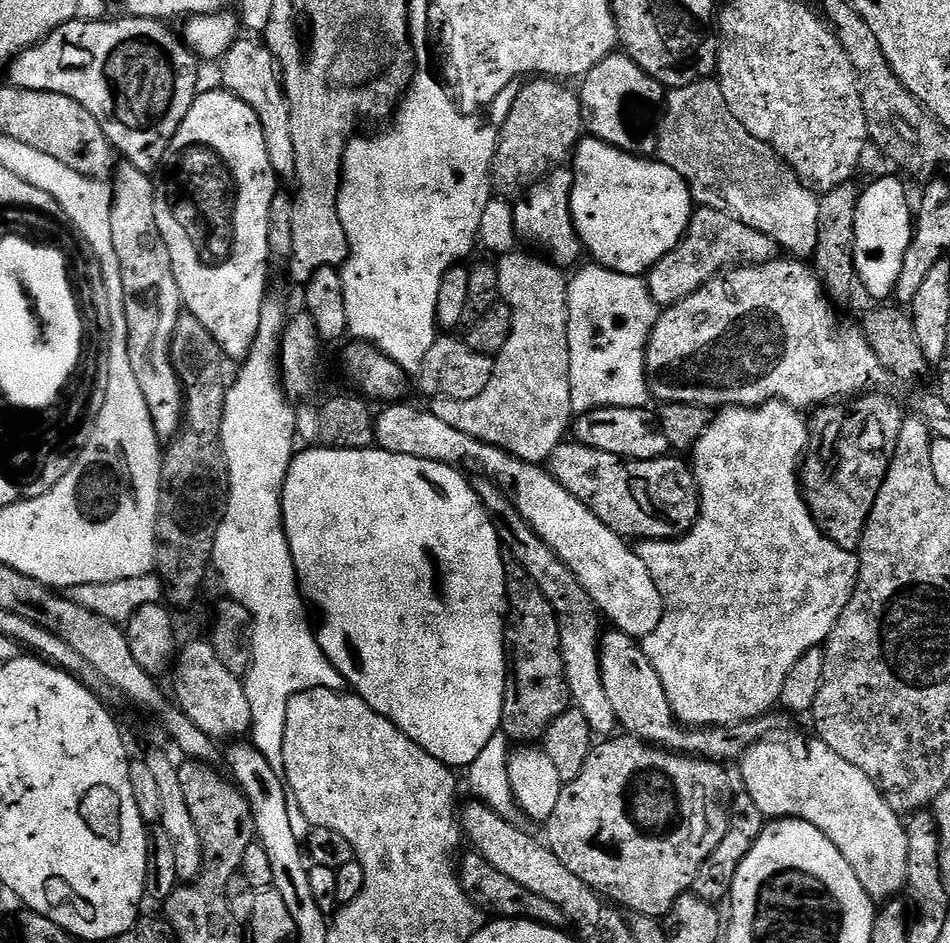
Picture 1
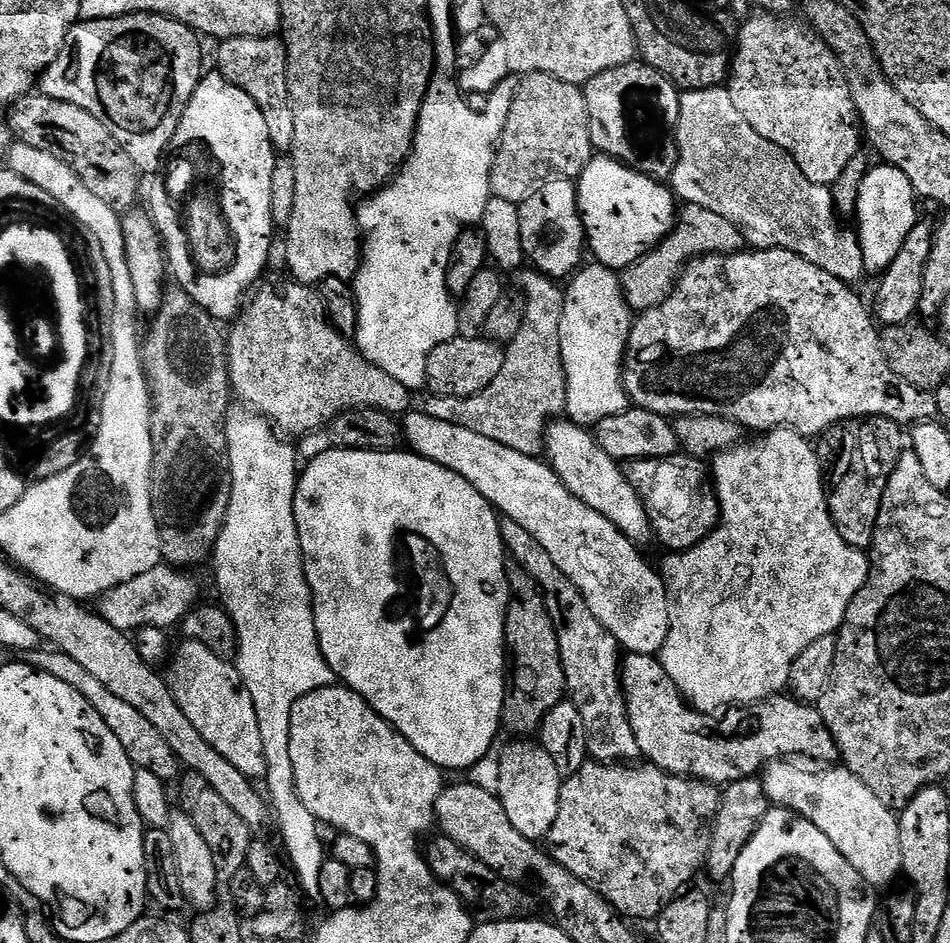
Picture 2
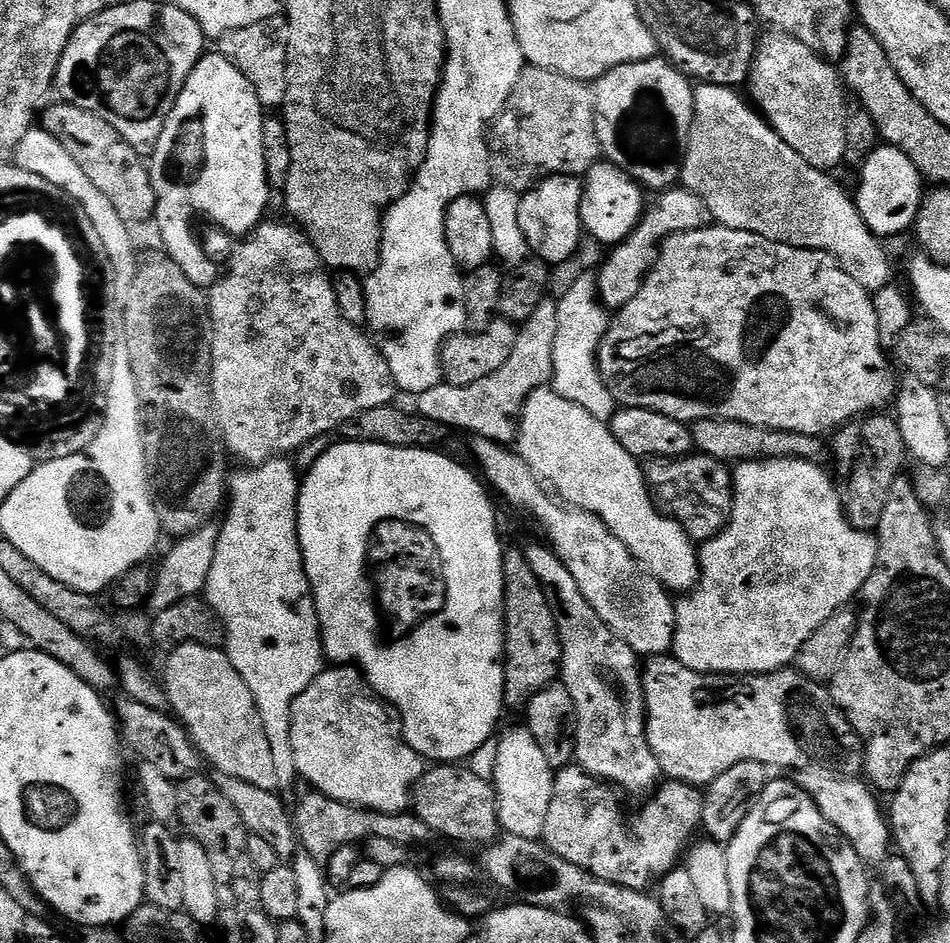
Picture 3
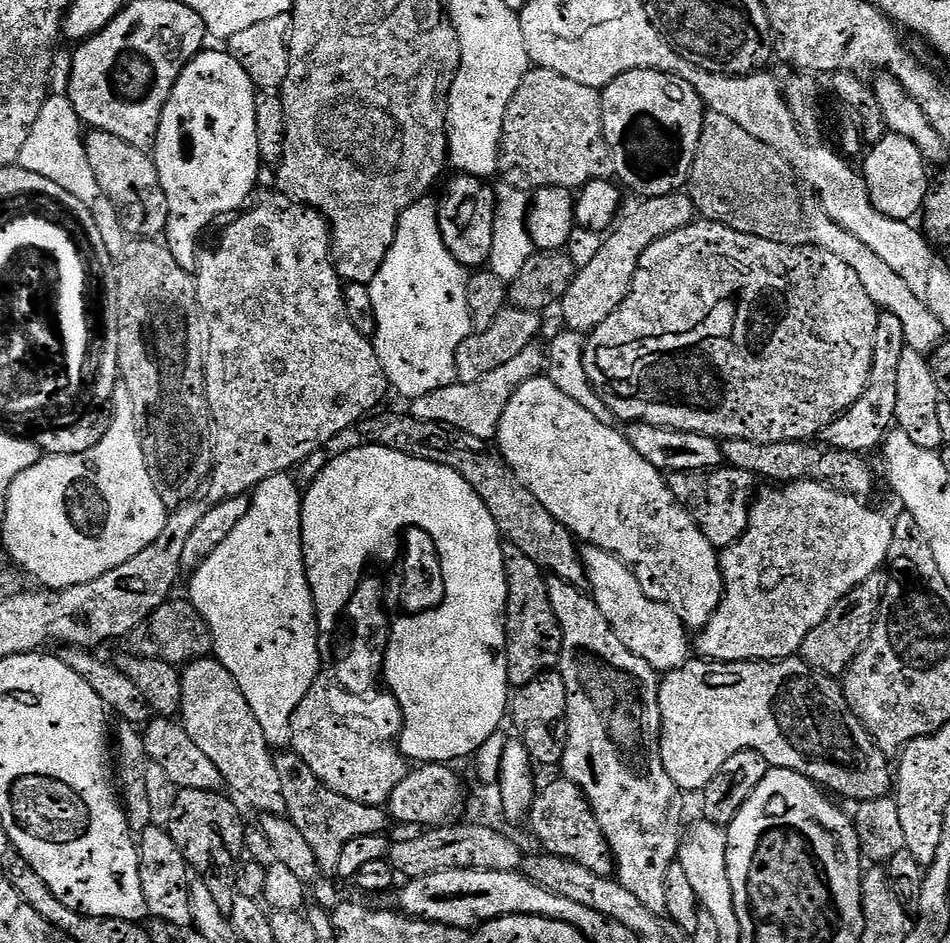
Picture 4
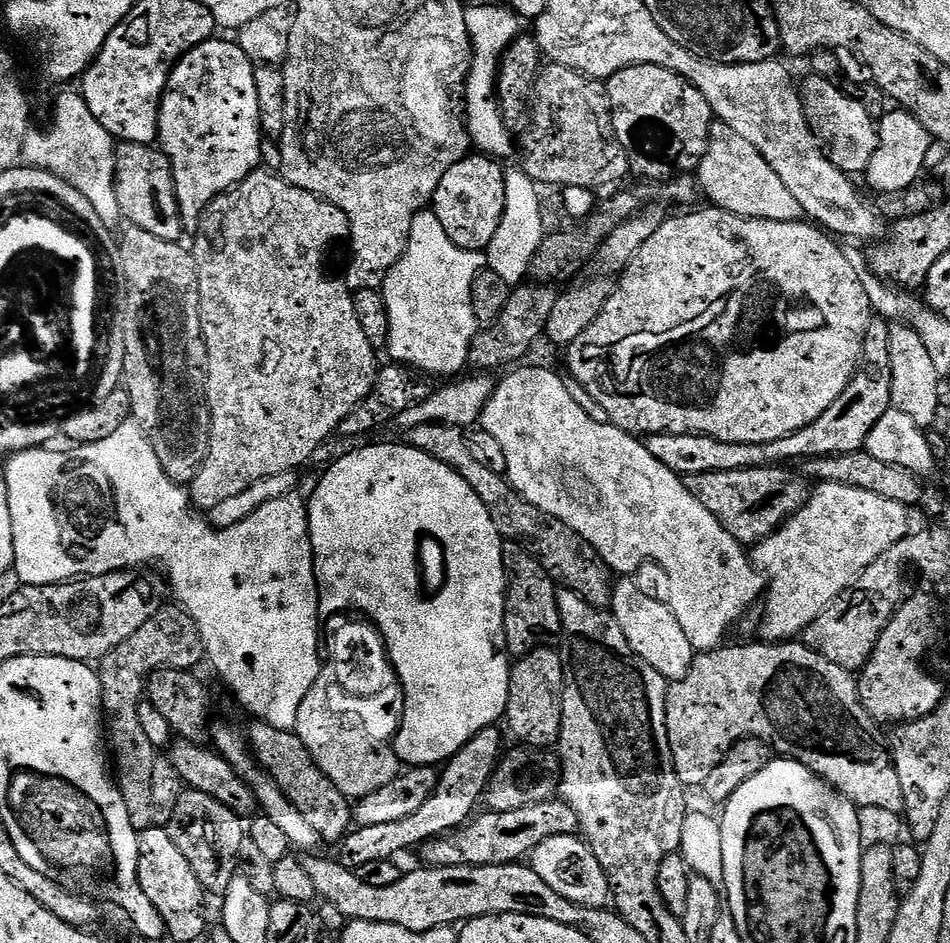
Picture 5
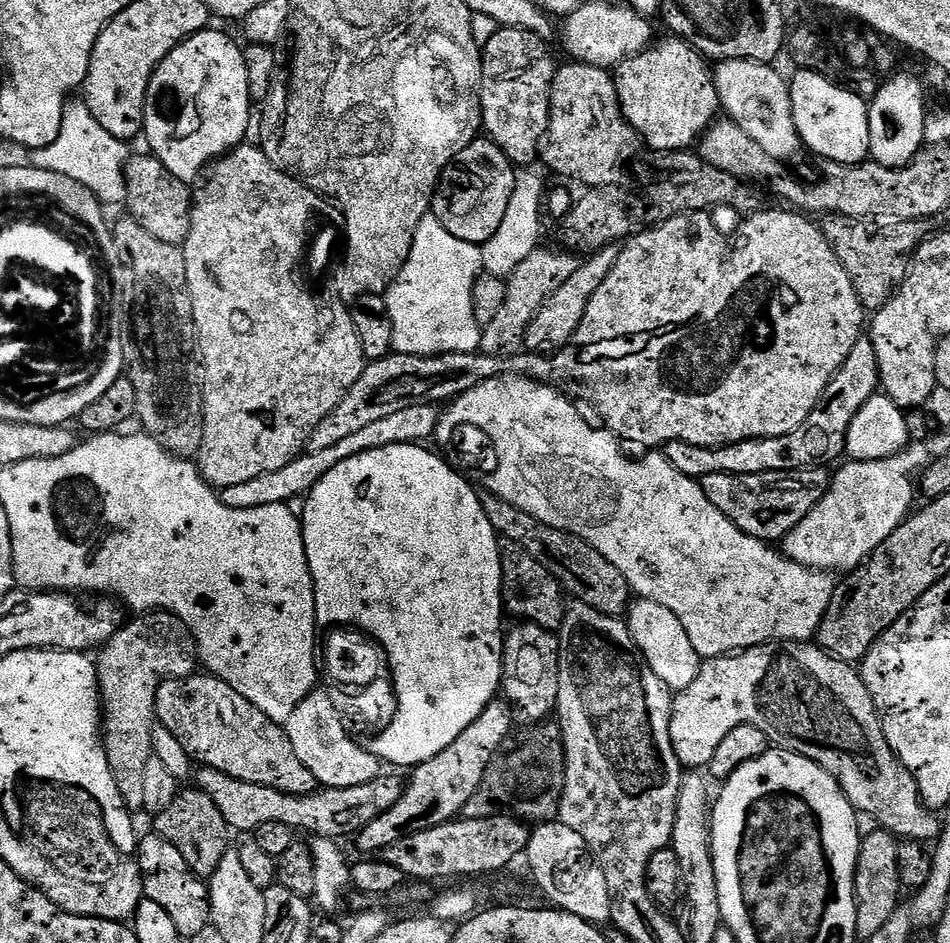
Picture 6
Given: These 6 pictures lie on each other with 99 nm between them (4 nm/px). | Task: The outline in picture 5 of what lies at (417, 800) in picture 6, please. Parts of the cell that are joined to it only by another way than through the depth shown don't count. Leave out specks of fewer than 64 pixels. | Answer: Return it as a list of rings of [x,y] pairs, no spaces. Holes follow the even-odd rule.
[[[493,726],[474,734],[474,738],[470,738],[470,742],[462,746],[462,750],[452,755],[452,759],[443,765],[439,773],[436,789],[429,794],[426,802],[422,802],[422,806],[418,806],[418,810],[414,810],[414,814],[401,818],[399,822],[382,822],[349,831],[338,844],[340,864],[358,870],[370,862],[396,860],[399,852],[404,852],[407,848],[419,849],[421,844],[436,836],[463,828],[477,811],[476,803],[481,803],[496,765],[500,762],[502,747],[500,748],[498,729],[499,727]]]

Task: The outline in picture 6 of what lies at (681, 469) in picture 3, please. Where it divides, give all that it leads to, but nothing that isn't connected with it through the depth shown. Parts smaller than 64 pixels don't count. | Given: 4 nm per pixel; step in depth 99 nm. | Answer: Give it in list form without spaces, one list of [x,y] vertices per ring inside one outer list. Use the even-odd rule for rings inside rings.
[[[828,468],[806,472],[763,472],[762,474],[710,474],[702,481],[706,498],[746,534],[765,542],[780,542],[814,510],[830,483]]]

